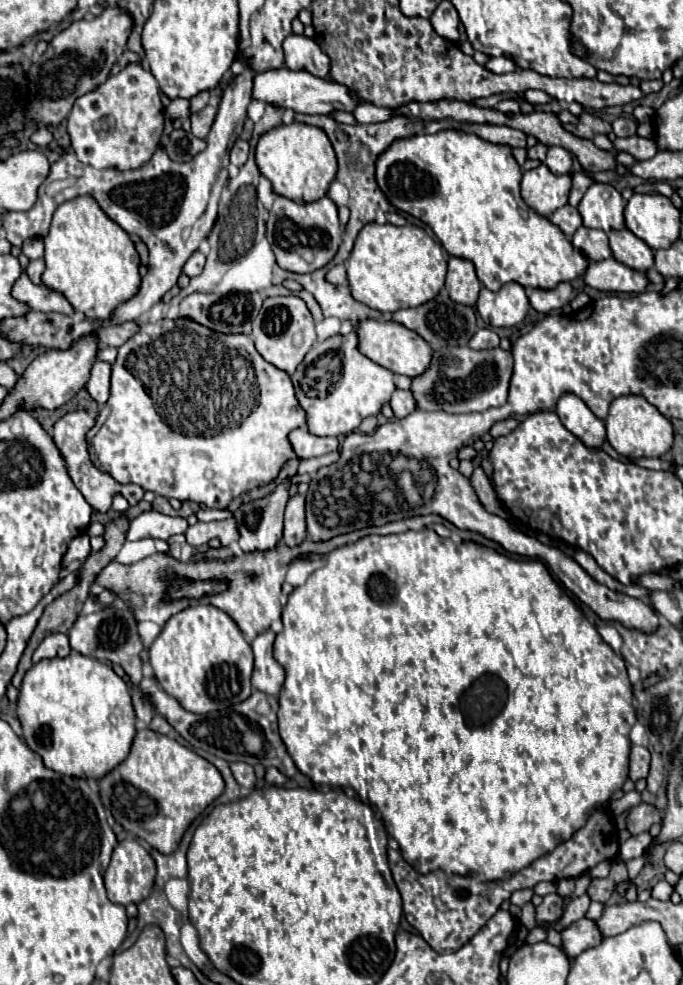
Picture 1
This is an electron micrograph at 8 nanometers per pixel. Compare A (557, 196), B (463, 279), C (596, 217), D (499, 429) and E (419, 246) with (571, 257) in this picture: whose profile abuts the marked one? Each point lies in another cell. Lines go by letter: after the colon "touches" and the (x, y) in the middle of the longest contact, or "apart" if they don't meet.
A: touches (526, 203)
B: touches (472, 264)
C: apart
D: apart
E: touches (440, 243)

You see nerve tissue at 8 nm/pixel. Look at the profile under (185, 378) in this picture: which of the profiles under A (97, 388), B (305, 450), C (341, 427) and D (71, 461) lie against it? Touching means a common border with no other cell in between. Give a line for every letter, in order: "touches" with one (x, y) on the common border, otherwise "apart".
A: touches (109, 384)
B: touches (288, 439)
C: touches (300, 407)
D: touches (102, 470)

